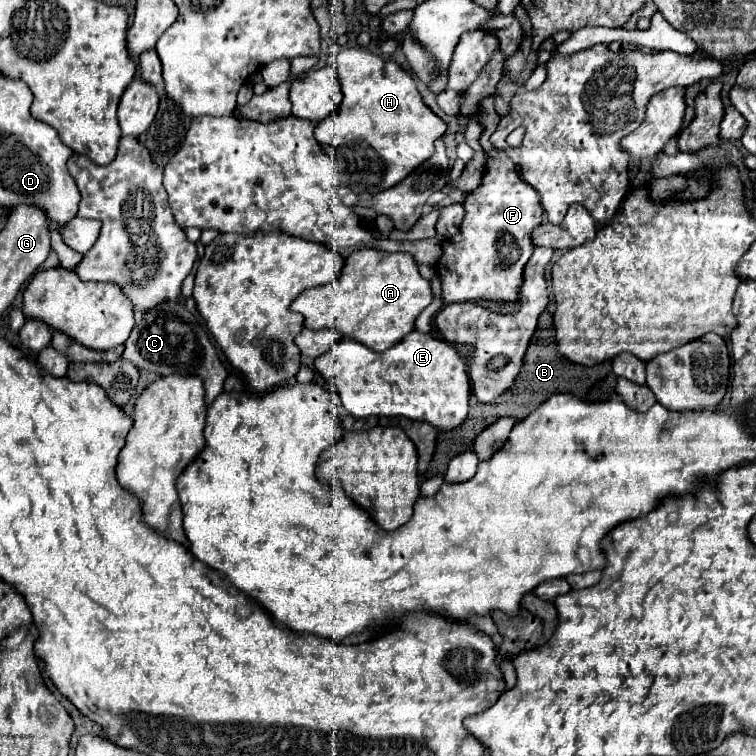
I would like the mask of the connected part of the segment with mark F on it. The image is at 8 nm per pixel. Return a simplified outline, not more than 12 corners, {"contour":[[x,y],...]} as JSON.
{"contour":[[488,152],[460,232],[442,242],[444,302],[518,302],[538,194]]}

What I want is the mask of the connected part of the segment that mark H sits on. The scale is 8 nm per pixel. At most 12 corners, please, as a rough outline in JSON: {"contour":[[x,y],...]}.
{"contour":[[338,54],[344,100],[316,124],[340,184],[392,188],[446,124],[414,78]]}

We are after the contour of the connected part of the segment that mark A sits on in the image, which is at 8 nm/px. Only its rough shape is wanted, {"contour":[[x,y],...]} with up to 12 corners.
{"contour":[[362,248],[292,310],[384,352],[432,298],[410,254]]}

